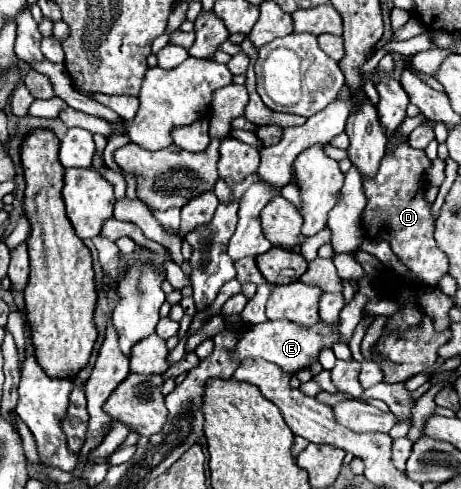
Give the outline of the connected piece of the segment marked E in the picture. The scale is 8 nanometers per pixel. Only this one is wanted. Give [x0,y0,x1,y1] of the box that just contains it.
[235,320,341,374]

